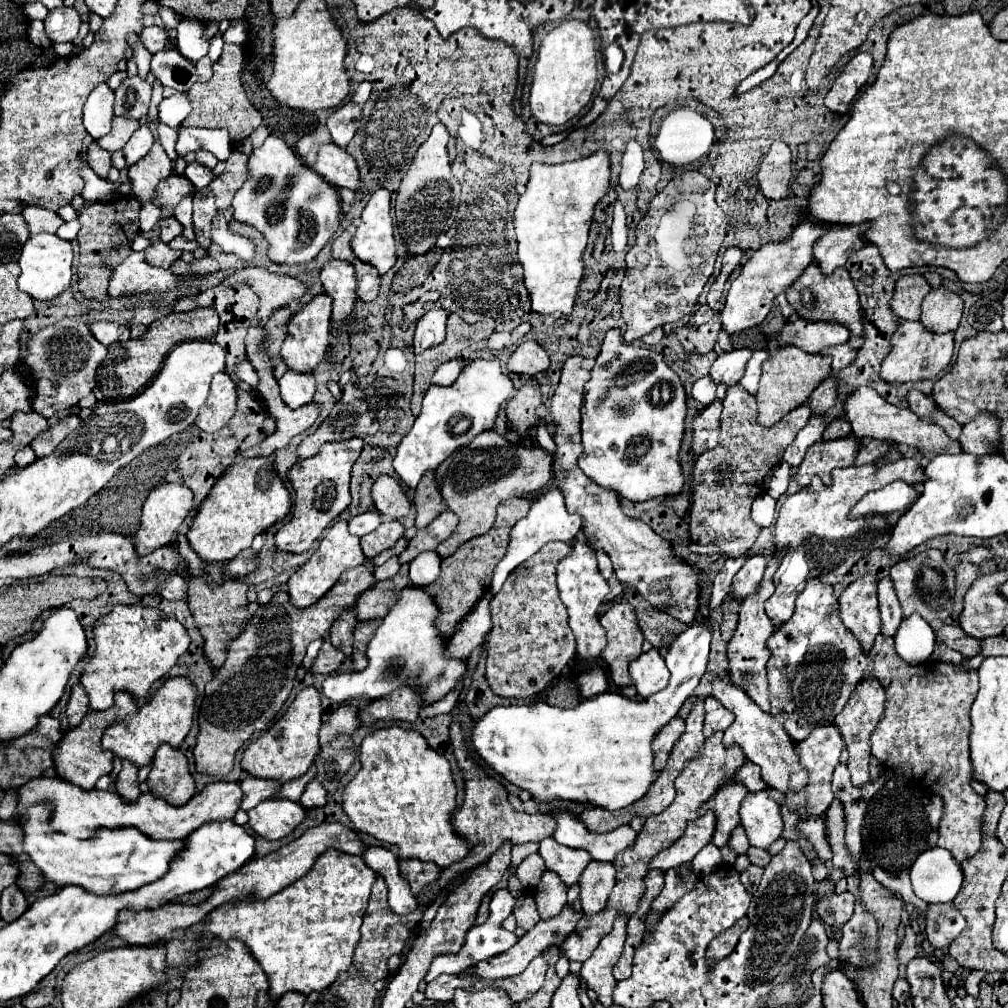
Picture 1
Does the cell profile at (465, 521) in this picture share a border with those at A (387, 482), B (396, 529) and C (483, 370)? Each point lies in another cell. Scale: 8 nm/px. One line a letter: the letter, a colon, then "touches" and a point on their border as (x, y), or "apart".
A: apart
B: apart
C: touches (476, 435)

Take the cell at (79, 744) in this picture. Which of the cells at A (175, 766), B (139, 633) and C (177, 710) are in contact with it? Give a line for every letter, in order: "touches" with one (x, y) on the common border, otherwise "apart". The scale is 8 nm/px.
A: apart
B: touches (113, 700)
C: touches (110, 726)

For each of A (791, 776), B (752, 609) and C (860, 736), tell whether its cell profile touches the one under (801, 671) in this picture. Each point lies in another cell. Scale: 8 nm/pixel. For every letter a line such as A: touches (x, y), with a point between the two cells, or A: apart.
A: touches (783, 723)
B: touches (766, 669)
C: touches (882, 711)

